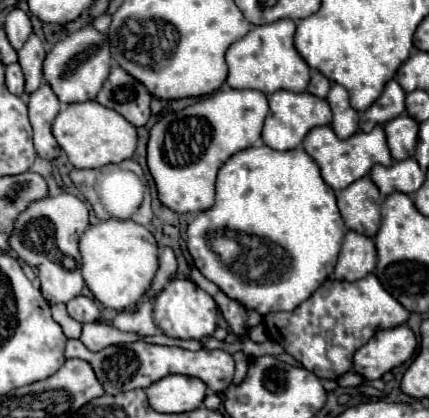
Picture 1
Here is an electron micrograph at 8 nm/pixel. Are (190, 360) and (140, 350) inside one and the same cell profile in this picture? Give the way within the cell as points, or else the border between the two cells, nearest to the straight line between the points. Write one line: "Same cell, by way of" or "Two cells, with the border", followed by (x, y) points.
Same cell, by way of (153, 350)

